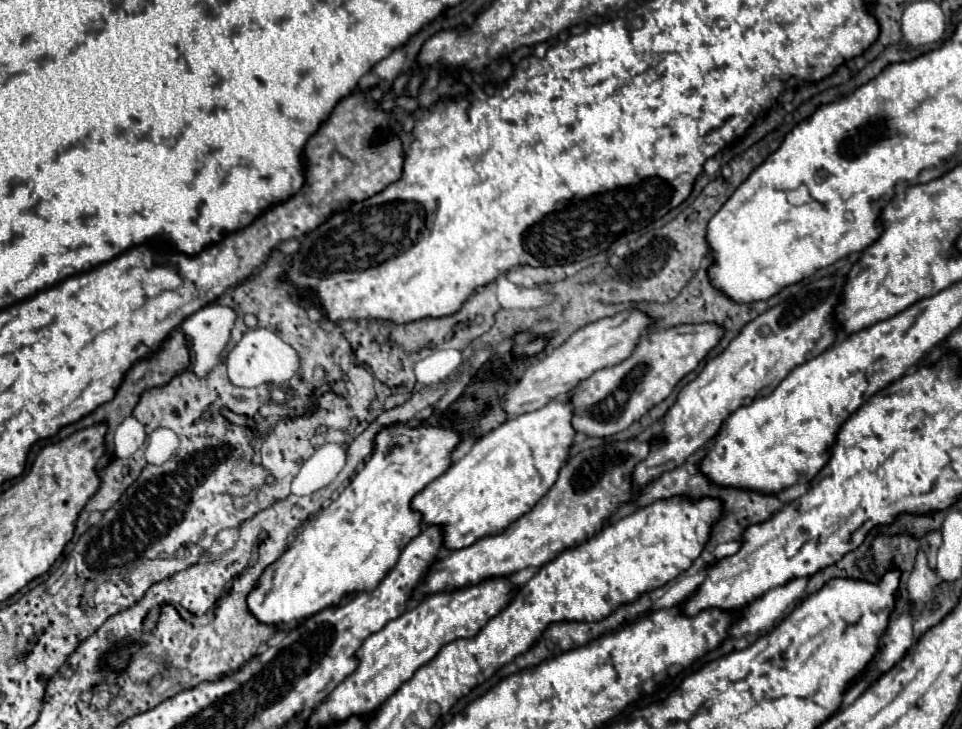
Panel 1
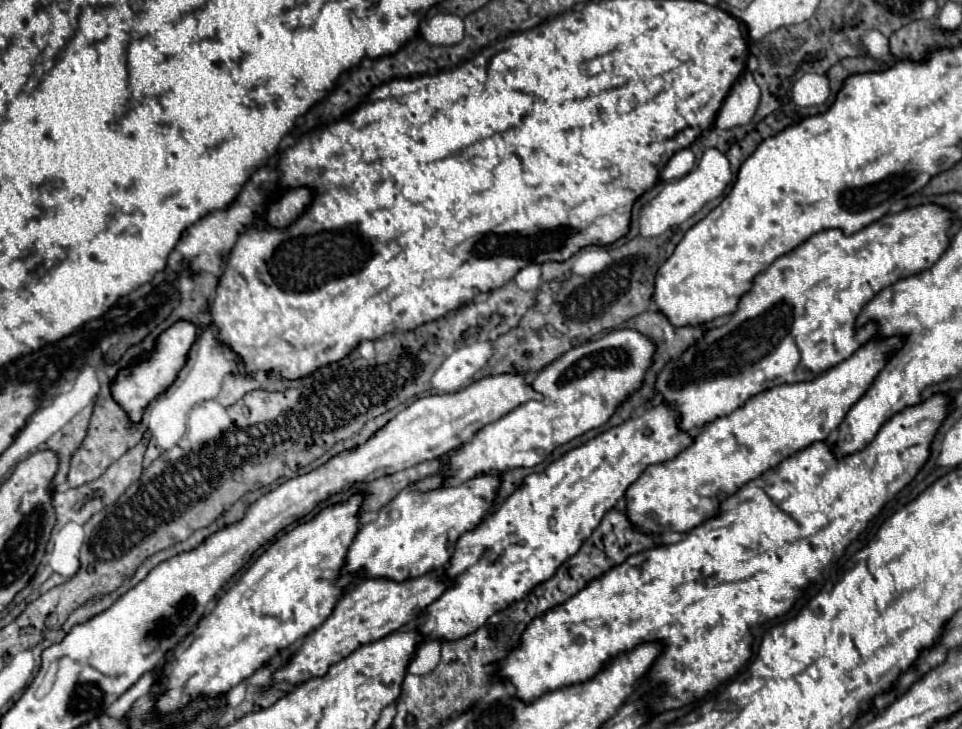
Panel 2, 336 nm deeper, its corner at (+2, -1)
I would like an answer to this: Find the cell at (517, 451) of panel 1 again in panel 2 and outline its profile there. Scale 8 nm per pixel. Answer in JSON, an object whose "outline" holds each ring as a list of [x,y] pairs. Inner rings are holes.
{"outline":[[[486,474],[456,488],[444,488],[440,476],[430,476],[402,490],[392,502],[380,508],[378,518],[360,526],[354,536],[342,574],[362,572],[362,576],[390,576],[390,580],[410,580],[446,568],[454,554],[458,536],[474,530],[490,510],[500,478]]]}

